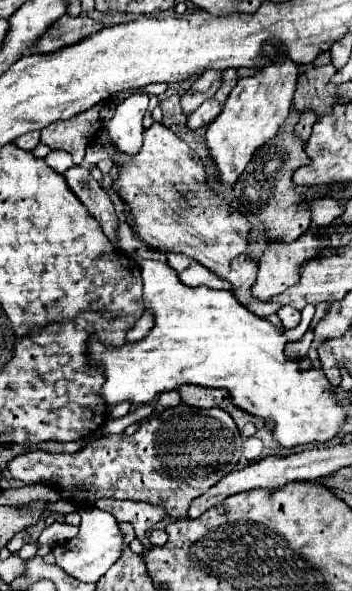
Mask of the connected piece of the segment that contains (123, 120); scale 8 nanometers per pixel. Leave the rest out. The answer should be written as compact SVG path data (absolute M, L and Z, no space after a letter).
M133 94L117 104L113 118L105 124L105 132L123 154L137 154L143 144L143 114L147 110L147 94Z

